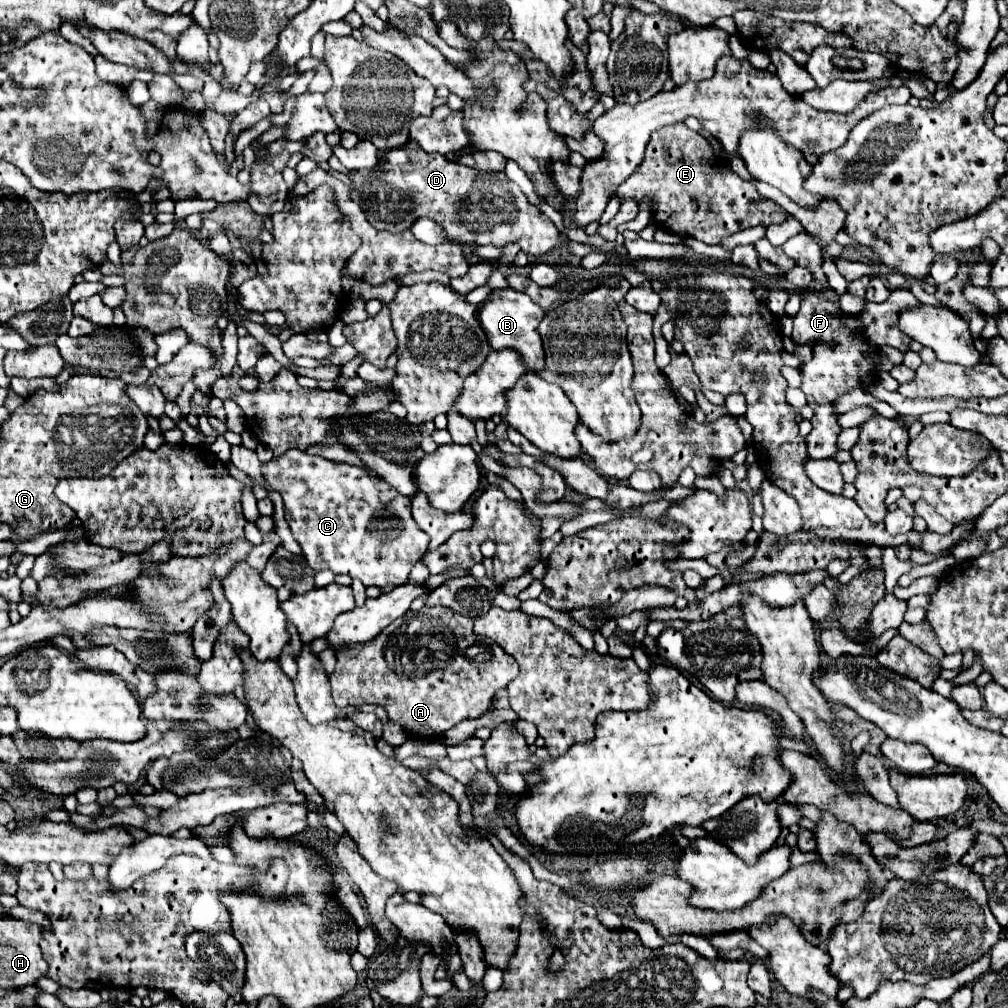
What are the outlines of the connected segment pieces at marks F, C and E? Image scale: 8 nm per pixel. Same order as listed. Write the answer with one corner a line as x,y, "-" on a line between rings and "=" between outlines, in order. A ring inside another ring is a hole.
806,290
800,292
802,306
800,312
794,318
794,332
792,340
796,344
812,344
812,360
800,368
802,374
802,386
800,390
806,394
808,404
814,406
814,418
812,418
812,432
806,436
808,454
812,458
834,458
838,452
836,440
840,434
838,414
836,414
836,398
848,394
856,386
868,386
878,382
876,372
876,352
878,348
892,346
892,348
910,348
910,338
900,332
898,326
898,314
902,308
919,306
920,301
916,300
908,290
892,290
890,298
882,304
866,302
864,310
860,314
846,314
838,310
836,302
824,300
822,296
-
854,318
862,324
860,330
850,330
844,320
=
288,450
284,456
262,464
262,474
266,482
280,492
292,536
302,546
302,552
314,570
328,568
334,574
348,574
350,578
364,582
364,586
378,586
382,592
388,592
408,580
412,566
428,550
428,534
416,526
408,498
400,496
388,482
366,468
310,456
304,450
=
686,124
656,130
646,146
642,164
624,184
614,188
612,196
638,202
652,196
652,222
656,228
690,236
704,244
720,244
740,230
784,222
788,217
785,210
762,198
750,182
732,172
730,164
712,150
710,142
686,128

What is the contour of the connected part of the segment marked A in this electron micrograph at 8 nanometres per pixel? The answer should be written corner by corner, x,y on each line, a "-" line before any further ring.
424,606
418,612
408,610
404,618
392,622
372,642
338,650
336,658
338,664
330,676
330,684
332,698
338,708
362,704
384,706
392,722
398,722
408,734
416,734
426,740
438,740
438,736
462,720
478,718
492,706
494,694
518,676
516,660
510,654
506,654
496,642
476,636
472,632
472,620
446,606

